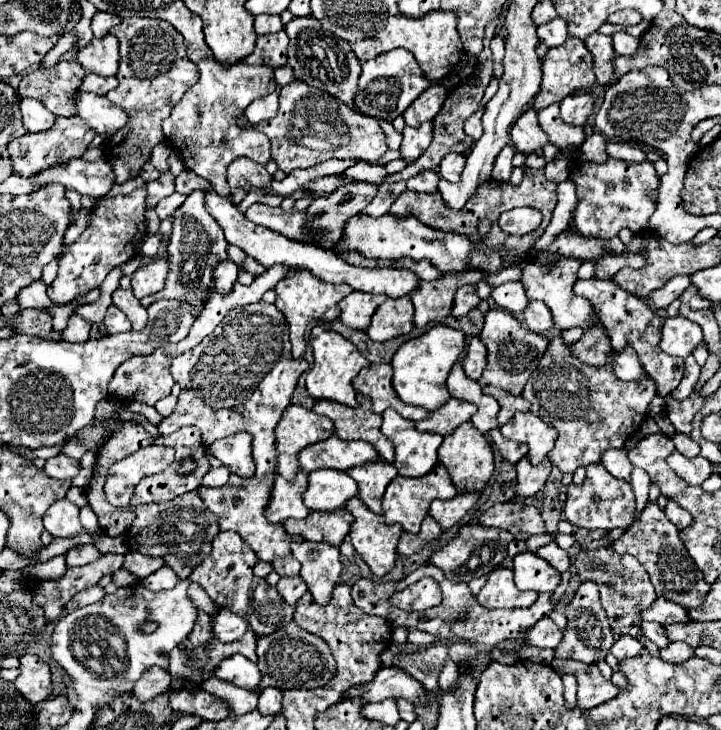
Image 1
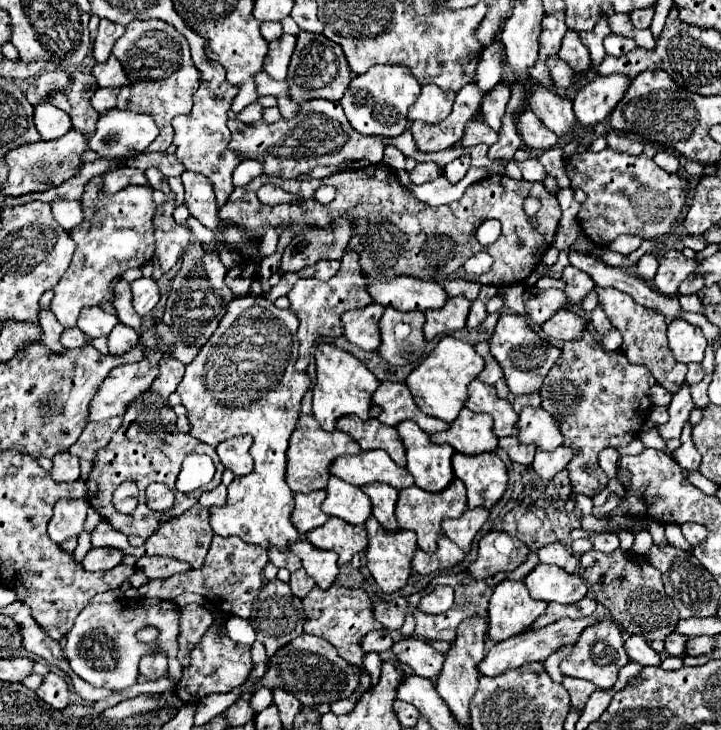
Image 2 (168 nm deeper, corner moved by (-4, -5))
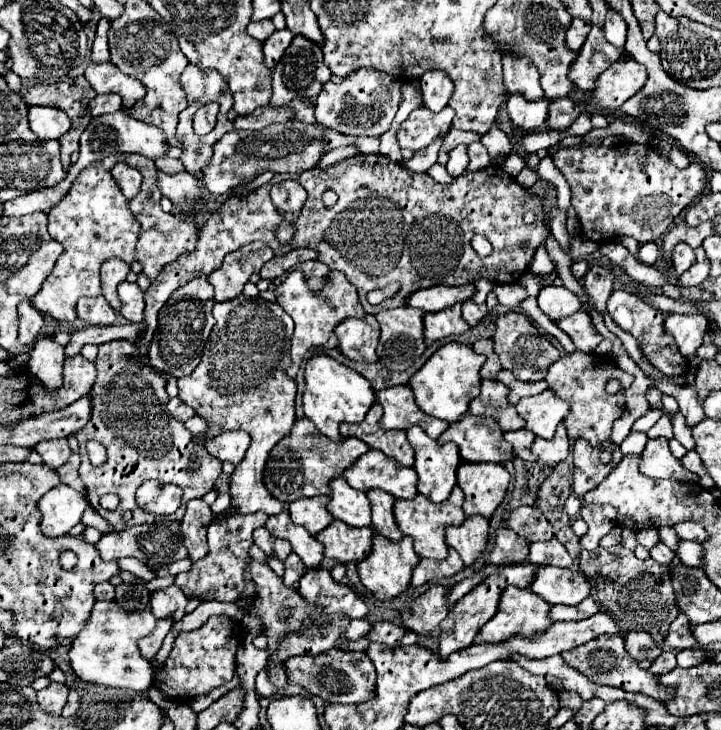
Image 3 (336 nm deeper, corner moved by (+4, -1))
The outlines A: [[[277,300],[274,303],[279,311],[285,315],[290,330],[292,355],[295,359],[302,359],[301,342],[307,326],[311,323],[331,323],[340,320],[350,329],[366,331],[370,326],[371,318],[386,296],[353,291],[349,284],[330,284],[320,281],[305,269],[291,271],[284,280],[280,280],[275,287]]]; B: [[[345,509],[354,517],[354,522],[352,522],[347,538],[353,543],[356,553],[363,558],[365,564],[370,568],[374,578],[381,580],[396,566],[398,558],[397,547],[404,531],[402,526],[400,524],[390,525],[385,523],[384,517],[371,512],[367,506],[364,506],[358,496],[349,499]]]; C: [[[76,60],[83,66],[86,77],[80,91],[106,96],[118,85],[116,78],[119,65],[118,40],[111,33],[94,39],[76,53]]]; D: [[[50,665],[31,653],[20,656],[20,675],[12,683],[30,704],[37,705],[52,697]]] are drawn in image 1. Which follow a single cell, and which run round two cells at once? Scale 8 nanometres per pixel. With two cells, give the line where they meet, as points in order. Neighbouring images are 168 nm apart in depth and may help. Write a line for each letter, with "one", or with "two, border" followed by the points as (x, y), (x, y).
A: two, border (353, 291), (338, 303), (339, 318)
B: one
C: two, border (86, 73), (91, 72), (99, 75), (115, 76)
D: one

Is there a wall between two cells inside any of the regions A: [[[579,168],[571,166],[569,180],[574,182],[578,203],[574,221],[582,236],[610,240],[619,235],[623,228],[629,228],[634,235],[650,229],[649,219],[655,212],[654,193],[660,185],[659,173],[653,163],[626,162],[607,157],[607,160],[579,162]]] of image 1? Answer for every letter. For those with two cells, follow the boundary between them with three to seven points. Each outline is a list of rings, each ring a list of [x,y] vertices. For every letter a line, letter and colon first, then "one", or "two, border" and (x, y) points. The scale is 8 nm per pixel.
A: one

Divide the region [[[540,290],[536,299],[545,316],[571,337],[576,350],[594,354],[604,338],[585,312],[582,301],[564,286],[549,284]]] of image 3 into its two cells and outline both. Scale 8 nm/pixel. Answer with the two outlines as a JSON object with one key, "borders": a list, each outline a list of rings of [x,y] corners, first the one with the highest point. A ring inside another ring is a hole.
{"borders":[[[[549,284],[540,290],[536,299],[539,308],[550,321],[557,322],[584,309],[582,301],[564,286]]],[[[584,309],[573,315],[563,317],[556,322],[561,330],[565,331],[575,344],[575,348],[583,353],[594,354],[594,351],[602,341],[603,336],[597,332],[591,317]]]]}

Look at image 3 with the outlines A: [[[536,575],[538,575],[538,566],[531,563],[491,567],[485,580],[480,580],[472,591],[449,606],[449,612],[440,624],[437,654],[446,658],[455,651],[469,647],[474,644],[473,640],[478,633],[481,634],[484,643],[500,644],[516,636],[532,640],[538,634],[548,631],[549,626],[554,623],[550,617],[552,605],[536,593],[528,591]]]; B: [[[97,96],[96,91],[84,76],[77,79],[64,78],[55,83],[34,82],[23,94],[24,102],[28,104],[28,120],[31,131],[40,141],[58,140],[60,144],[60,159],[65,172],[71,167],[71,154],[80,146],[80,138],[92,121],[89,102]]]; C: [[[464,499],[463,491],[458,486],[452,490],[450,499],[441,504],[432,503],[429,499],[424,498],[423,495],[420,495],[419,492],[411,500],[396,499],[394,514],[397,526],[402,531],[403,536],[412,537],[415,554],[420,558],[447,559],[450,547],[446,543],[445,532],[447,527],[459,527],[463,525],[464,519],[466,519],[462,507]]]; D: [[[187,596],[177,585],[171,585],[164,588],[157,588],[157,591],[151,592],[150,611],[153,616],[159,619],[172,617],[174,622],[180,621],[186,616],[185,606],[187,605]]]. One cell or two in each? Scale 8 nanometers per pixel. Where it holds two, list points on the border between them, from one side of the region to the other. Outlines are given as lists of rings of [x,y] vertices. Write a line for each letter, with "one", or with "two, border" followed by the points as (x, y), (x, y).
A: two, border (527, 590), (510, 585), (500, 595), (496, 611), (480, 628), (480, 632)
B: two, border (29, 106), (57, 106), (67, 115), (71, 123), (70, 127), (57, 139)
C: one
D: one

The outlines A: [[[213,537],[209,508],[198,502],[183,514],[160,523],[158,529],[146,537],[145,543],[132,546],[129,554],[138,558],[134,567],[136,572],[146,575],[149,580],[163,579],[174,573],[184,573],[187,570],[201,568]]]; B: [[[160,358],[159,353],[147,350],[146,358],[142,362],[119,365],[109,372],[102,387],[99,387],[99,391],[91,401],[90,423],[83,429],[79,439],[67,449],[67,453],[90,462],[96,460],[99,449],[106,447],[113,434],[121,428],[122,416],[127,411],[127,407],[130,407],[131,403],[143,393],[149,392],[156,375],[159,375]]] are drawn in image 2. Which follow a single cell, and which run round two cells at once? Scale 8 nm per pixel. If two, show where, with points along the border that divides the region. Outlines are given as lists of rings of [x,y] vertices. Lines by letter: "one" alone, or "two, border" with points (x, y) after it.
A: two, border (138, 558), (140, 556), (153, 555), (170, 556), (185, 561), (191, 568)
B: two, border (121, 416), (116, 415), (90, 422)

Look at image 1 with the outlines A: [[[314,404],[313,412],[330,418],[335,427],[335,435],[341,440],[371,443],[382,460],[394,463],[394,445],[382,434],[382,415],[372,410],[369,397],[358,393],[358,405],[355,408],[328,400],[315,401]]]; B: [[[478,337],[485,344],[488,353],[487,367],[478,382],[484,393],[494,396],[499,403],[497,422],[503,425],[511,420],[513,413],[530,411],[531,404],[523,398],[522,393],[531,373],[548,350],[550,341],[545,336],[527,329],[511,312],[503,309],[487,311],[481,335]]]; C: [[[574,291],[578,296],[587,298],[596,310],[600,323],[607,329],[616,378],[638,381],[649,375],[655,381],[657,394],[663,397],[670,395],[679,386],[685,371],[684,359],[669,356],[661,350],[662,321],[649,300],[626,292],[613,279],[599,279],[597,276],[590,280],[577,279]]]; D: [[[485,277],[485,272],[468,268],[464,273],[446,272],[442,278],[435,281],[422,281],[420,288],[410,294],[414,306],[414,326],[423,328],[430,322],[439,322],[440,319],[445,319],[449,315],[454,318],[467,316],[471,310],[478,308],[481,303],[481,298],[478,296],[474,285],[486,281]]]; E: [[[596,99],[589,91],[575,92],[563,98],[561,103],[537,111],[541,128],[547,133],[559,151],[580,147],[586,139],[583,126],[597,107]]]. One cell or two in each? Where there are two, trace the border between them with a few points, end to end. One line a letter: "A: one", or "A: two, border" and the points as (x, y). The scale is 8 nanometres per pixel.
A: one
B: two, border (482, 387), (486, 384), (491, 384), (507, 392), (521, 395)
C: two, border (612, 351), (621, 350), (628, 345), (636, 354), (646, 374)
D: two, border (473, 285), (463, 285), (454, 294), (450, 315)
E: two, border (560, 103), (560, 117), (564, 121), (582, 127)

